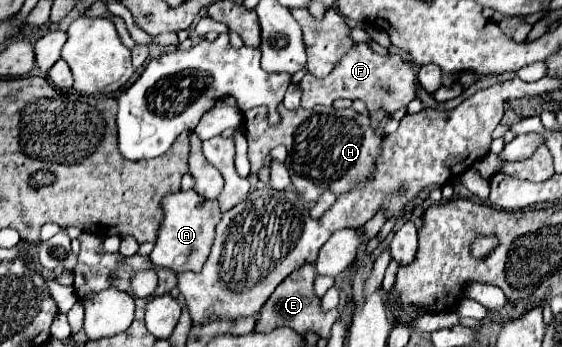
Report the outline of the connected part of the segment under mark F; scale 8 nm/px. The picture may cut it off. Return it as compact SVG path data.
M354 44L350 52L344 54L344 58L334 66L334 70L326 78L316 78L312 74L306 74L300 80L302 86L302 102L300 106L310 110L314 106L332 106L338 98L350 98L350 100L362 100L368 108L368 112L384 110L388 116L396 110L408 106L416 98L418 82L416 72L408 62L404 62L398 54L378 56L368 48L368 44Z

